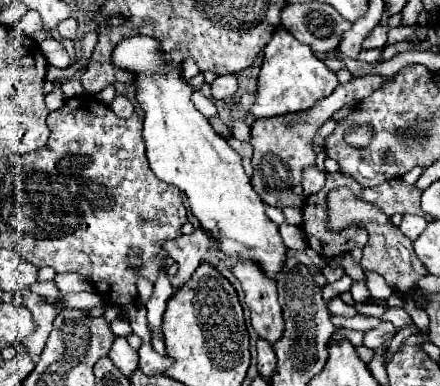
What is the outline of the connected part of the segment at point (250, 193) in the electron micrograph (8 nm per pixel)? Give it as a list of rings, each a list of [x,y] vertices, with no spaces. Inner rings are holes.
[[[148,36],[126,38],[112,52],[112,62],[116,66],[122,66],[122,68],[128,68],[130,72],[134,72],[134,84],[138,88],[136,98],[138,98],[142,110],[146,112],[144,114],[144,142],[146,142],[146,156],[148,156],[152,172],[160,180],[174,184],[176,188],[180,188],[186,194],[190,212],[198,218],[200,228],[210,232],[212,240],[218,242],[220,252],[224,252],[228,258],[234,258],[234,260],[256,262],[264,270],[264,274],[268,274],[268,278],[276,280],[278,270],[282,270],[282,266],[286,262],[286,252],[288,252],[288,248],[284,246],[282,236],[278,232],[278,226],[264,214],[264,202],[254,192],[250,178],[246,176],[246,172],[242,168],[240,156],[234,150],[230,150],[228,142],[218,132],[214,132],[210,122],[194,108],[194,104],[190,100],[192,90],[190,90],[188,82],[182,80],[182,76],[180,76],[182,68],[174,68],[174,66],[166,64],[158,52],[160,52],[158,40],[148,38]]]

